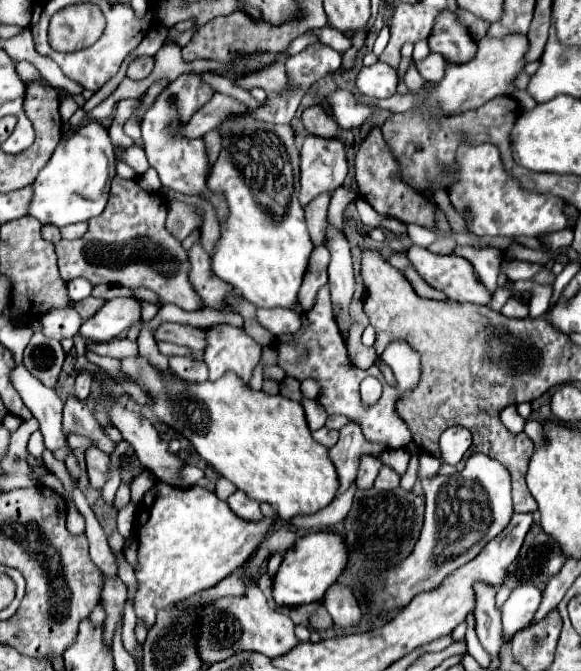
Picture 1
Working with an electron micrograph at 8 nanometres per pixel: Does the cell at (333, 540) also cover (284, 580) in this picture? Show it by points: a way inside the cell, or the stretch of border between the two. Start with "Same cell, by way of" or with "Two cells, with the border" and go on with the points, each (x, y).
Same cell, by way of (302, 564)

